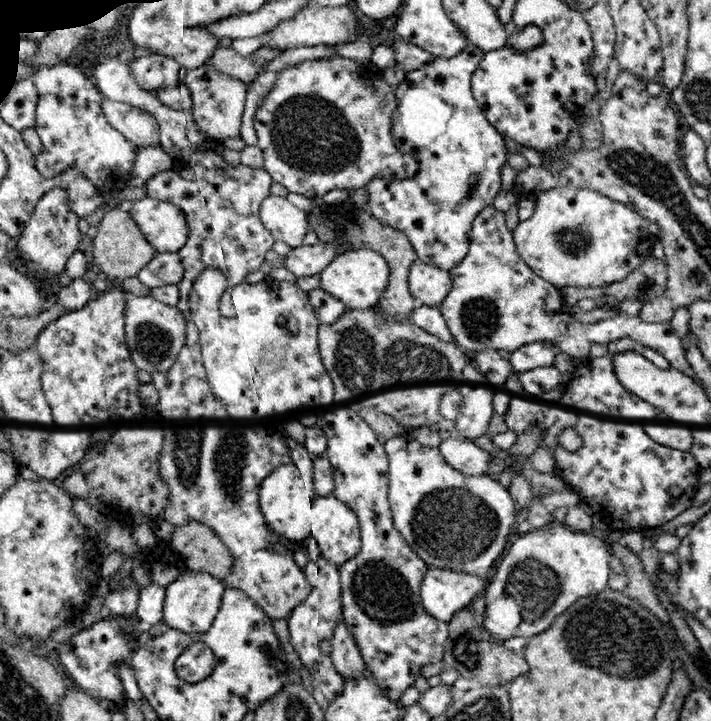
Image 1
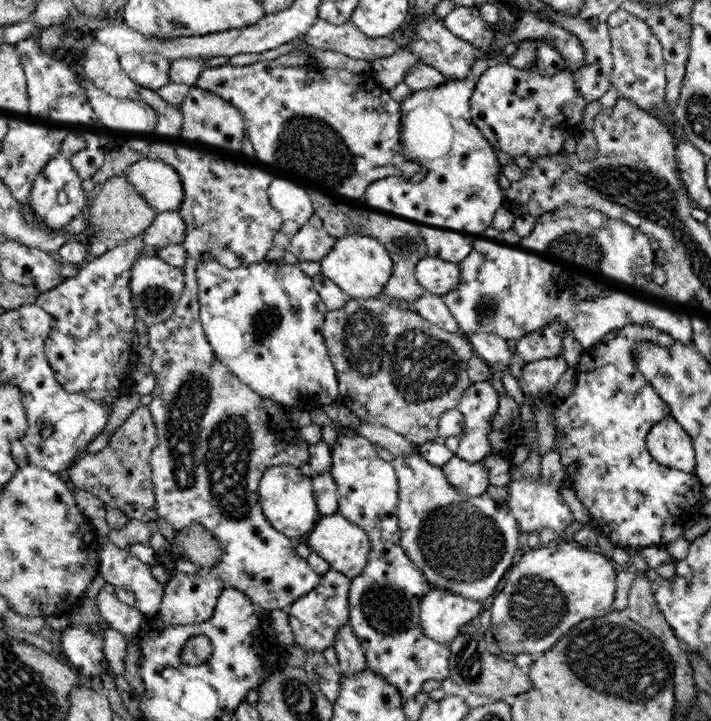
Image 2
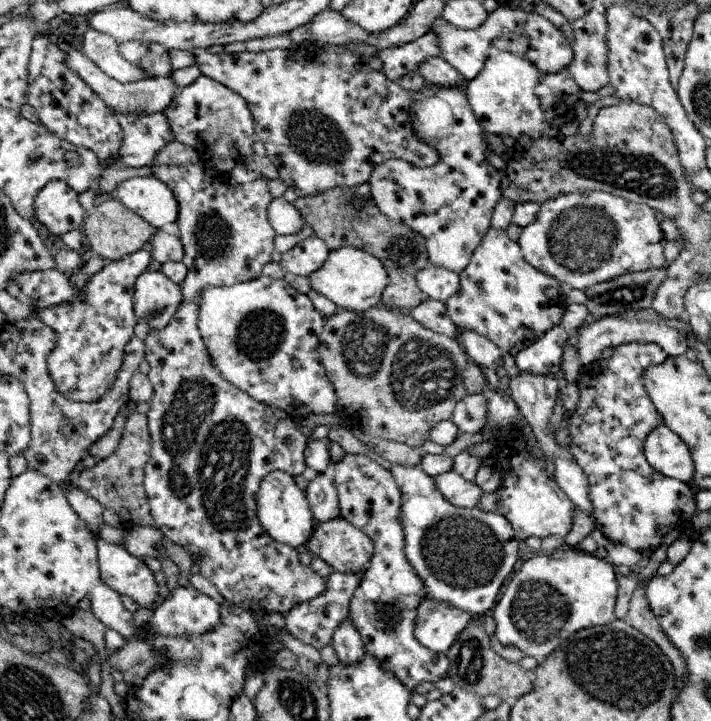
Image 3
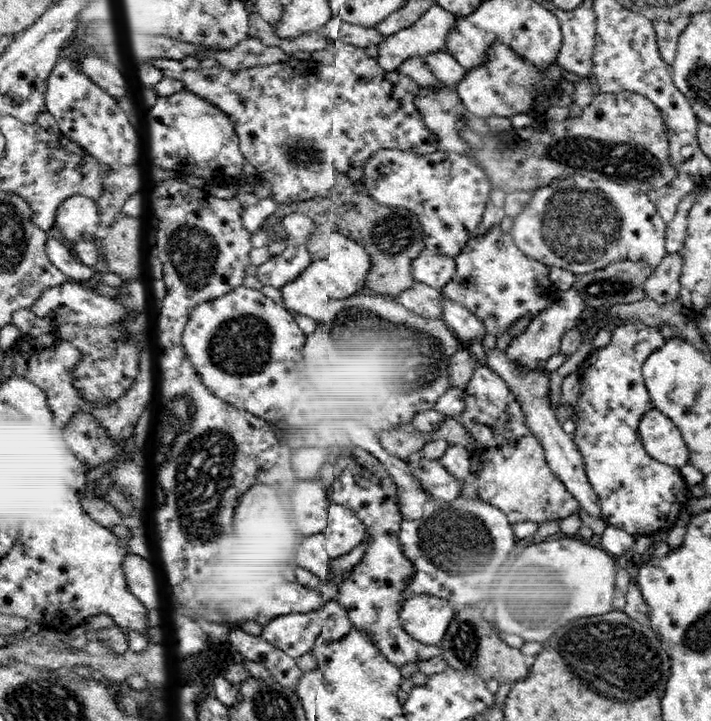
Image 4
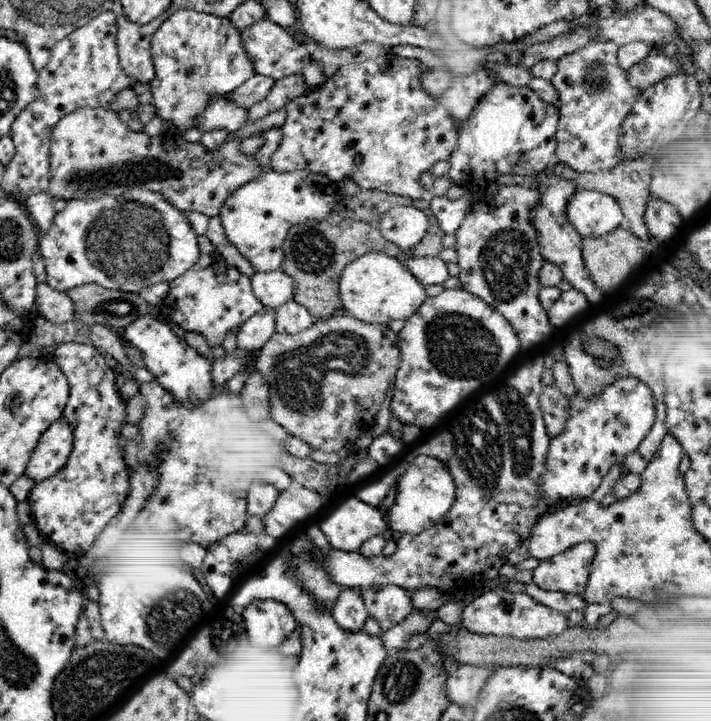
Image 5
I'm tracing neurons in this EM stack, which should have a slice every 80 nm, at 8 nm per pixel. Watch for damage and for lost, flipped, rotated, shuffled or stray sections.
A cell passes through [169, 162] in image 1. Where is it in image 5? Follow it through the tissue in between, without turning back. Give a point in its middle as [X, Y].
[593, 93]

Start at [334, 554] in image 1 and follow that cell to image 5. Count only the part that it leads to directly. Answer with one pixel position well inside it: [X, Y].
[344, 522]

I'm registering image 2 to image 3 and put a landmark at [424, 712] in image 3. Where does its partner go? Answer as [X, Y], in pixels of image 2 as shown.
[425, 708]

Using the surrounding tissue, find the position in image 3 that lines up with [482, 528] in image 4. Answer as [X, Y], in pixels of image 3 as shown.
[489, 540]

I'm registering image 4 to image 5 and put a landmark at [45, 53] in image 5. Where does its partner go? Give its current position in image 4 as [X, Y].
[662, 38]

